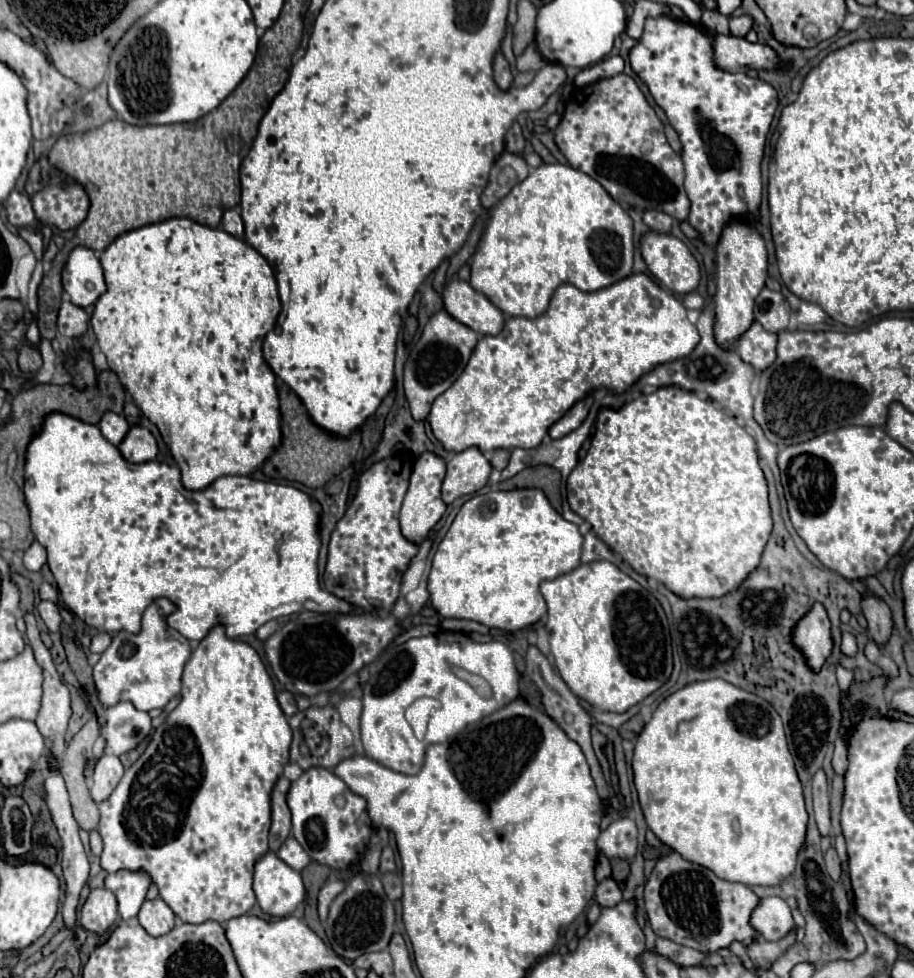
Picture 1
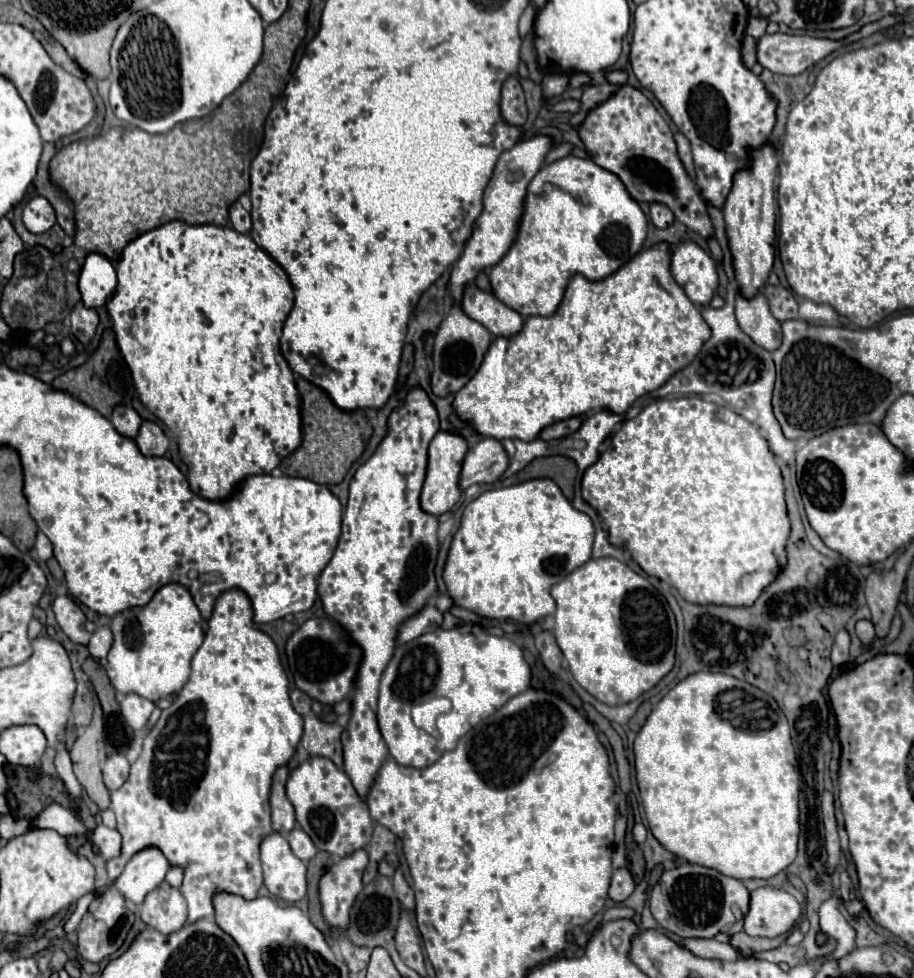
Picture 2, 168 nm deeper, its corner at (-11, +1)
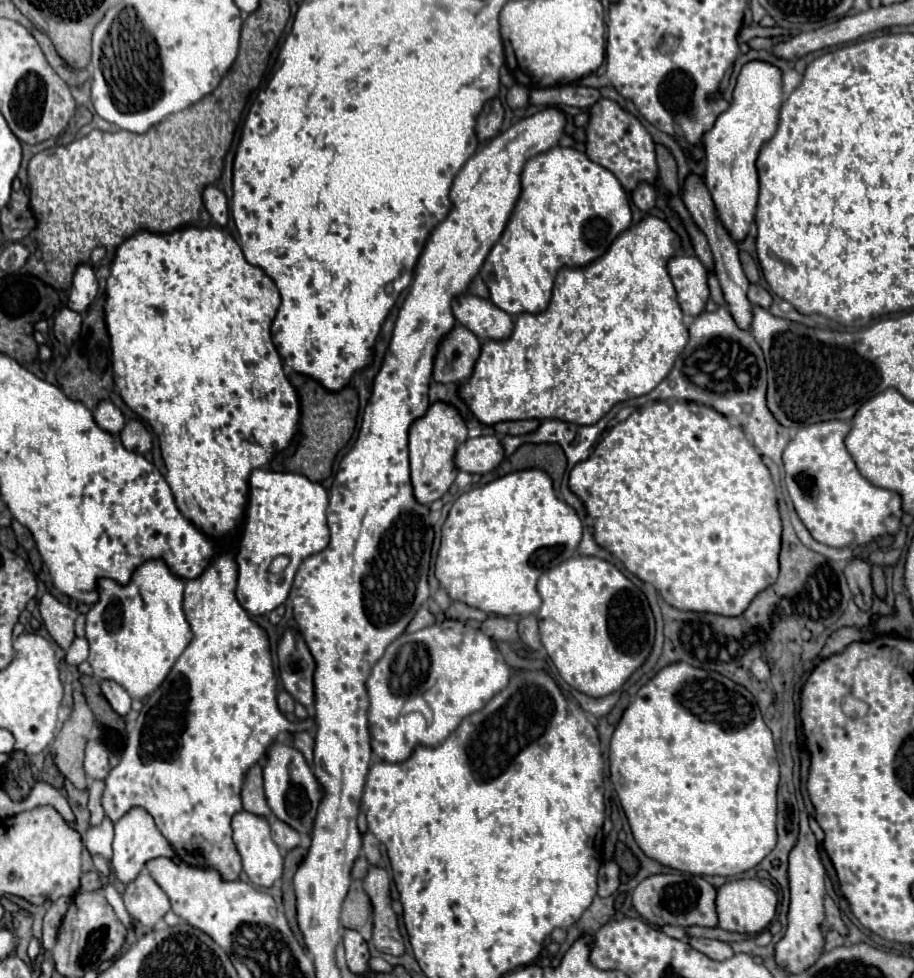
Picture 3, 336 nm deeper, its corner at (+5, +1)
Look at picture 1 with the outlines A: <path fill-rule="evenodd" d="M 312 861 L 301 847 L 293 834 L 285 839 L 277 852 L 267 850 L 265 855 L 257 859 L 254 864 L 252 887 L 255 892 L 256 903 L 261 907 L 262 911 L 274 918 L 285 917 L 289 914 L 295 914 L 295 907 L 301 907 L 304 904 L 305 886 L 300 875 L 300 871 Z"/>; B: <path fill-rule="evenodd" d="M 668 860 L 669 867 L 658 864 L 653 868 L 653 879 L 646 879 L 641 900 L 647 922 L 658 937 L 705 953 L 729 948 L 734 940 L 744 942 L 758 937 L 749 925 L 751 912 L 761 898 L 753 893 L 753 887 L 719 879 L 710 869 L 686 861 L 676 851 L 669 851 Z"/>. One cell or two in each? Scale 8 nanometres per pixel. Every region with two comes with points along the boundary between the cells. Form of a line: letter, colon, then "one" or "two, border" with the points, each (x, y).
A: two, border (276, 852), (292, 868), (299, 872)
B: one

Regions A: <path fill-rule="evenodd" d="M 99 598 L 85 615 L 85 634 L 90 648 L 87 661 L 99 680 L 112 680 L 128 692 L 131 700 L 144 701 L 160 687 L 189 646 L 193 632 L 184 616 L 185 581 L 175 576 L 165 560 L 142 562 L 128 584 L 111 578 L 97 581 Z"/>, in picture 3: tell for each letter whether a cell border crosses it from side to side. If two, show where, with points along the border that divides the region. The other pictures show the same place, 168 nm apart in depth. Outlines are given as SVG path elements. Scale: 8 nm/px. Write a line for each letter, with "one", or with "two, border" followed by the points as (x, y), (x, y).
A: one

